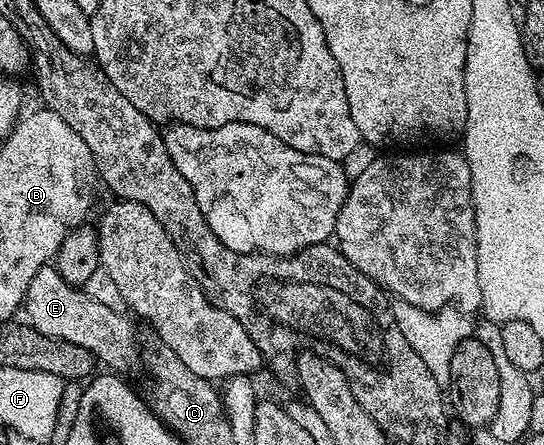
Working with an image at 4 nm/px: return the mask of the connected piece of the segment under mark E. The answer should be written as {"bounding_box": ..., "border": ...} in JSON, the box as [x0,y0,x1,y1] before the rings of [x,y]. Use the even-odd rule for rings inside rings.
{"bounding_box":[24,266,140,374],"border":[[[47,266],[36,270],[26,291],[24,316],[40,334],[84,346],[95,361],[102,363],[103,360],[110,367],[107,369],[115,373],[127,374],[134,367],[139,367],[140,347],[134,337],[134,328],[130,325],[131,317],[104,306],[104,302],[96,302],[81,287],[64,282],[57,267]]]}

